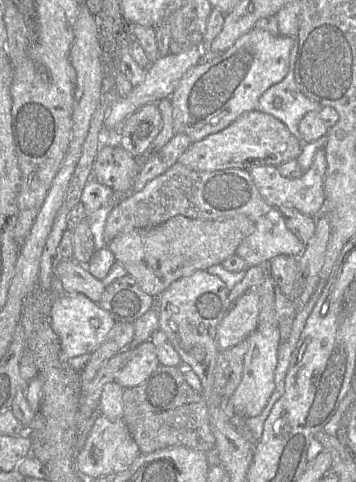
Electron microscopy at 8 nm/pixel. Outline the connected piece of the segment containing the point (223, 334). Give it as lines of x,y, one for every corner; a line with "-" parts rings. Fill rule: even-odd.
268,265
249,266
243,279
229,291
229,307
216,330
220,351
246,340
258,326
262,285

